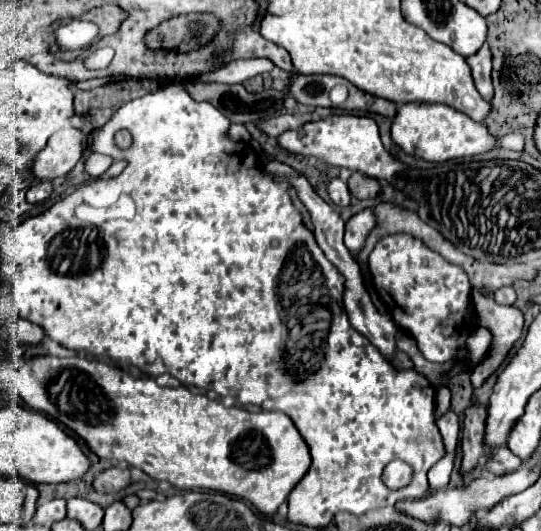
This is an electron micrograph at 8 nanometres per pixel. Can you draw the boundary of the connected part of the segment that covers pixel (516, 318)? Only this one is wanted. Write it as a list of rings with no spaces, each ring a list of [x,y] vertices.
[[[473,290],[471,298],[473,298],[471,310],[475,314],[477,326],[485,326],[493,334],[489,358],[485,358],[479,366],[475,366],[471,374],[473,388],[479,388],[503,364],[513,344],[521,338],[523,312],[515,306],[501,306],[491,298],[481,296],[477,290]]]

